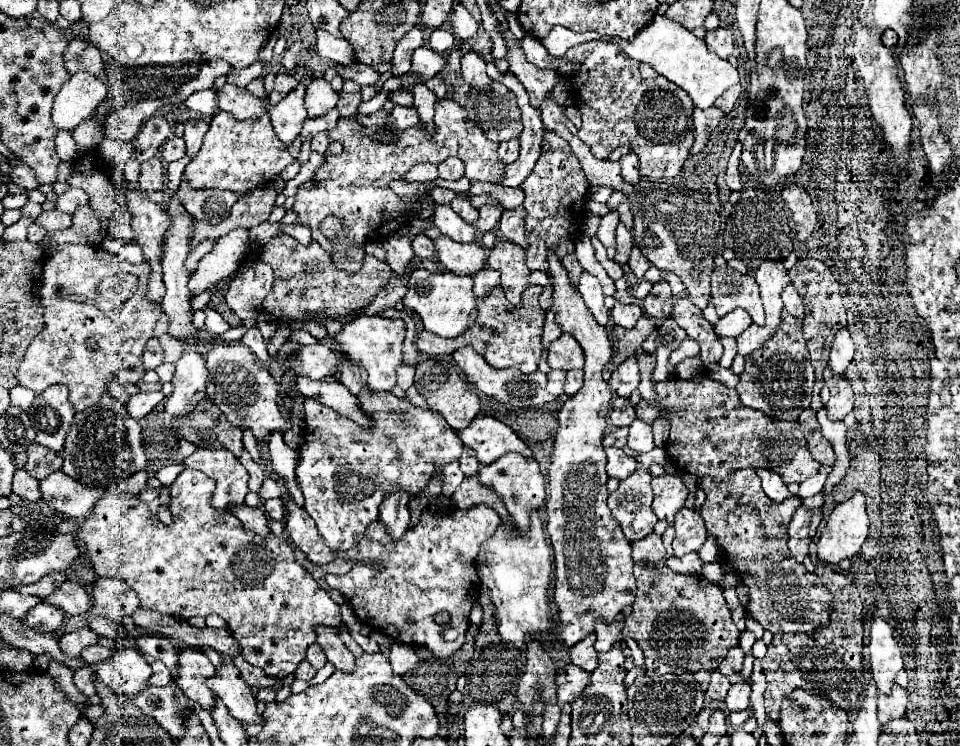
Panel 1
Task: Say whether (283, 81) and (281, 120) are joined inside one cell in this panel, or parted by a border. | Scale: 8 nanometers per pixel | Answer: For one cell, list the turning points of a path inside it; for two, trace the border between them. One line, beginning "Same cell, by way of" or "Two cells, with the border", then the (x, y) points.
Two cells, with the border (269, 107), (277, 106), (294, 88), (298, 87), (301, 81)

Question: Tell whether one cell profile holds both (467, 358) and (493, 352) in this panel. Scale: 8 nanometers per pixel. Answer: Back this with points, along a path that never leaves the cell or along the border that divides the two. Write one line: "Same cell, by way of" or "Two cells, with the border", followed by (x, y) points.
Two cells, with the border (452, 355), (454, 350), (470, 345), (494, 368), (514, 367), (524, 374), (533, 374), (539, 371)

